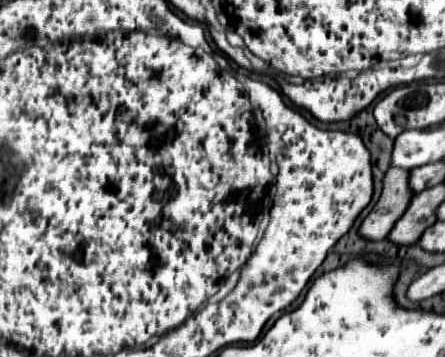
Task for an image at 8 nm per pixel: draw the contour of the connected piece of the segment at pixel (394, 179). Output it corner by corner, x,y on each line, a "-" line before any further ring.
390,168
386,172
382,196
360,226
362,238
384,240
390,234
390,228
394,228
396,220
400,220
414,196
414,192
410,192
408,178
410,170
404,168

